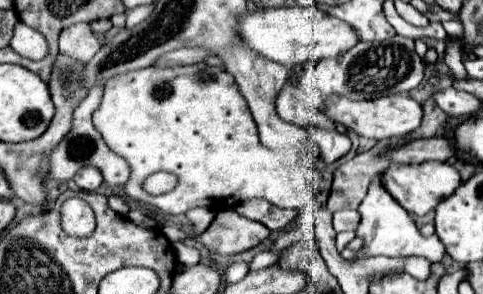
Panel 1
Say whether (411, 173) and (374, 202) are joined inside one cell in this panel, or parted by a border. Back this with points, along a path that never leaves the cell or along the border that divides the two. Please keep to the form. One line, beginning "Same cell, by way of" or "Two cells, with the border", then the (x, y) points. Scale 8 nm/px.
Two cells, with the border (379, 175), (379, 181), (381, 181), (381, 185), (386, 189), (387, 195), (394, 198), (408, 214), (411, 214)

